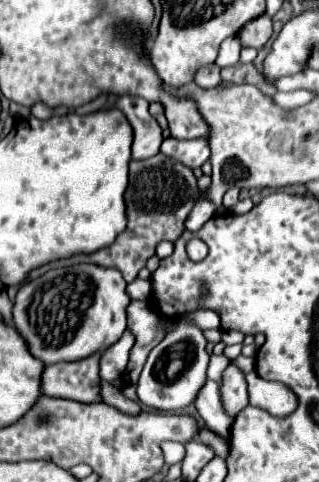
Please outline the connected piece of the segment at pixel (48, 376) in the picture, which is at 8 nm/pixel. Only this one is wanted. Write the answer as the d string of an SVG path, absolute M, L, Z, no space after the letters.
M96 352L94 356L88 356L86 360L70 362L70 364L50 364L46 366L42 374L42 388L46 396L56 398L68 398L78 402L100 402L100 356L102 352Z

